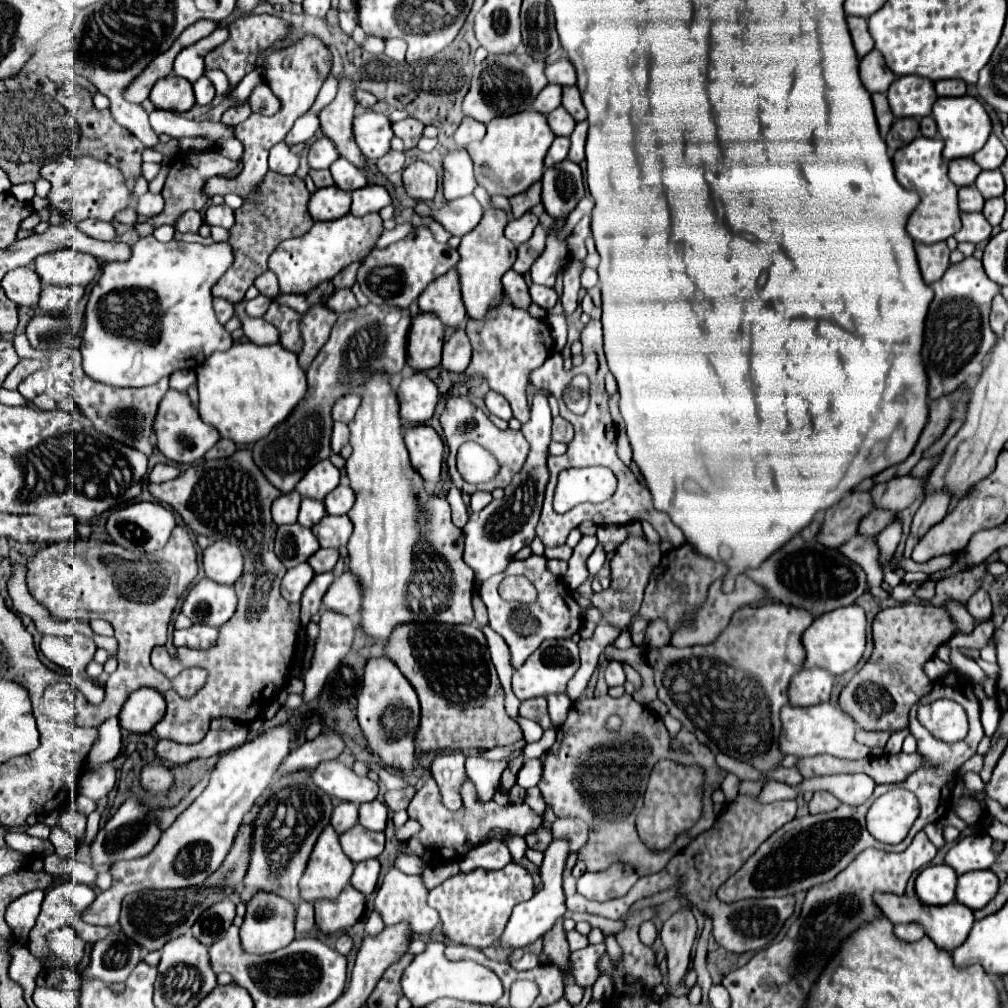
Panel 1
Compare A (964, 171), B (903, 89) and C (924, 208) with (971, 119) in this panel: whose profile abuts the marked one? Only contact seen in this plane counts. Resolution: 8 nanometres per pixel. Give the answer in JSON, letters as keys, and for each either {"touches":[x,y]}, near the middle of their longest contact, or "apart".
{"A":{"touches":[960,157]},"B":{"touches":[932,106]},"C":{"touches":[942,149]}}

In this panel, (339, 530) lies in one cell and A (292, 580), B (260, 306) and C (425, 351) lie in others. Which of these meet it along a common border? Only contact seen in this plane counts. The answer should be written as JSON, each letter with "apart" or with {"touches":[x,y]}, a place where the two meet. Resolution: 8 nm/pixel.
{"A":"apart","B":"apart","C":"apart"}

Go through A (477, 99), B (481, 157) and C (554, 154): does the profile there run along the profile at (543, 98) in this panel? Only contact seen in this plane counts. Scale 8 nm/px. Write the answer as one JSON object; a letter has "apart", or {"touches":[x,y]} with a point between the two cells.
{"A":{"touches":[537,96]},"B":{"touches":[539,112]},"C":"apart"}

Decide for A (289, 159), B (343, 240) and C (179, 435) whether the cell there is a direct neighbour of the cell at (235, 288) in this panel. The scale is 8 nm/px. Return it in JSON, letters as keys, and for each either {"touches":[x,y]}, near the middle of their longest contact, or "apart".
{"A":{"touches":[281,173]},"B":{"touches":[287,239]},"C":"apart"}

